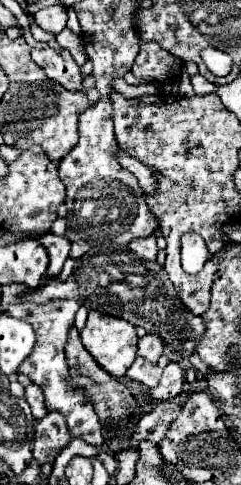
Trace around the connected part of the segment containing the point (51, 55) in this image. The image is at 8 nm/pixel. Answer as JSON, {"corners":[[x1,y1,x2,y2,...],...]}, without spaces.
{"corners":[[32,47,32,59,46,71,46,75,54,81,58,81,60,85,64,85,70,91,84,91,90,99,90,103,94,103,94,99,98,99,98,91,96,89,82,89,82,75,80,75,80,67,76,65,76,61,72,59,72,55,66,49,54,49,54,47]]}

